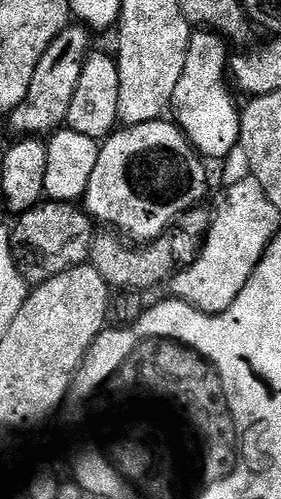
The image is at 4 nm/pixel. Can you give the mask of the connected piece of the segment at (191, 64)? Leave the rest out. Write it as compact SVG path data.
M211 29L193 31L190 46L187 47L186 63L182 76L174 90L172 110L176 112L176 122L187 134L188 140L205 159L227 158L232 149L239 145L241 122L238 104L232 98L228 85L228 67L230 64L229 45L219 33Z

